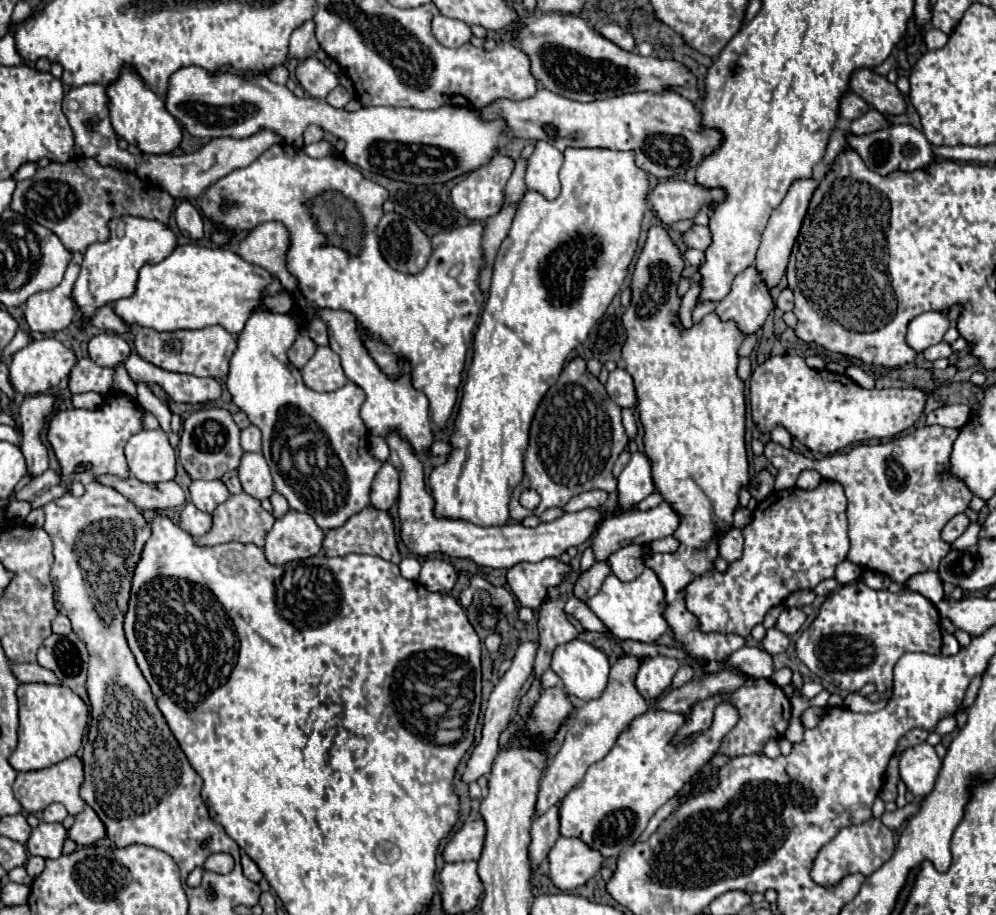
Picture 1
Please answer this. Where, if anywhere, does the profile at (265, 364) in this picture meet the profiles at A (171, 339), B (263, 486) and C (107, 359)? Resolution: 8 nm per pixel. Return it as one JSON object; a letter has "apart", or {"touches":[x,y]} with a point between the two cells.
{"A":{"touches":[231,355]},"B":{"touches":[269,469]},"C":"apart"}

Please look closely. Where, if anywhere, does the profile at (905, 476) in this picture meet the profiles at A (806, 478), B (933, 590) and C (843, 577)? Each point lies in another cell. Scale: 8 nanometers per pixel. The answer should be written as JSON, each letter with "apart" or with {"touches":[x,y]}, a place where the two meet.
{"A":{"touches":[808,469]},"B":{"touches":[918,573]},"C":{"touches":[854,563]}}

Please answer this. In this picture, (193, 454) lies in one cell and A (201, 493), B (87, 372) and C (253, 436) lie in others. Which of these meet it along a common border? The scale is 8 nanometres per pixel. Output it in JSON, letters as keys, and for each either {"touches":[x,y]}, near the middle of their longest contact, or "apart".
{"A":{"touches":[206,479]},"B":"apart","C":{"touches":[240,441]}}

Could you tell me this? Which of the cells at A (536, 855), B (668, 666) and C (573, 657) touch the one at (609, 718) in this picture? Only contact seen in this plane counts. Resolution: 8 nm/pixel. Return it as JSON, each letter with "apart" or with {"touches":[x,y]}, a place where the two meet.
{"A":{"touches":[548,809]},"B":{"touches":[636,687]},"C":{"touches":[602,691]}}

